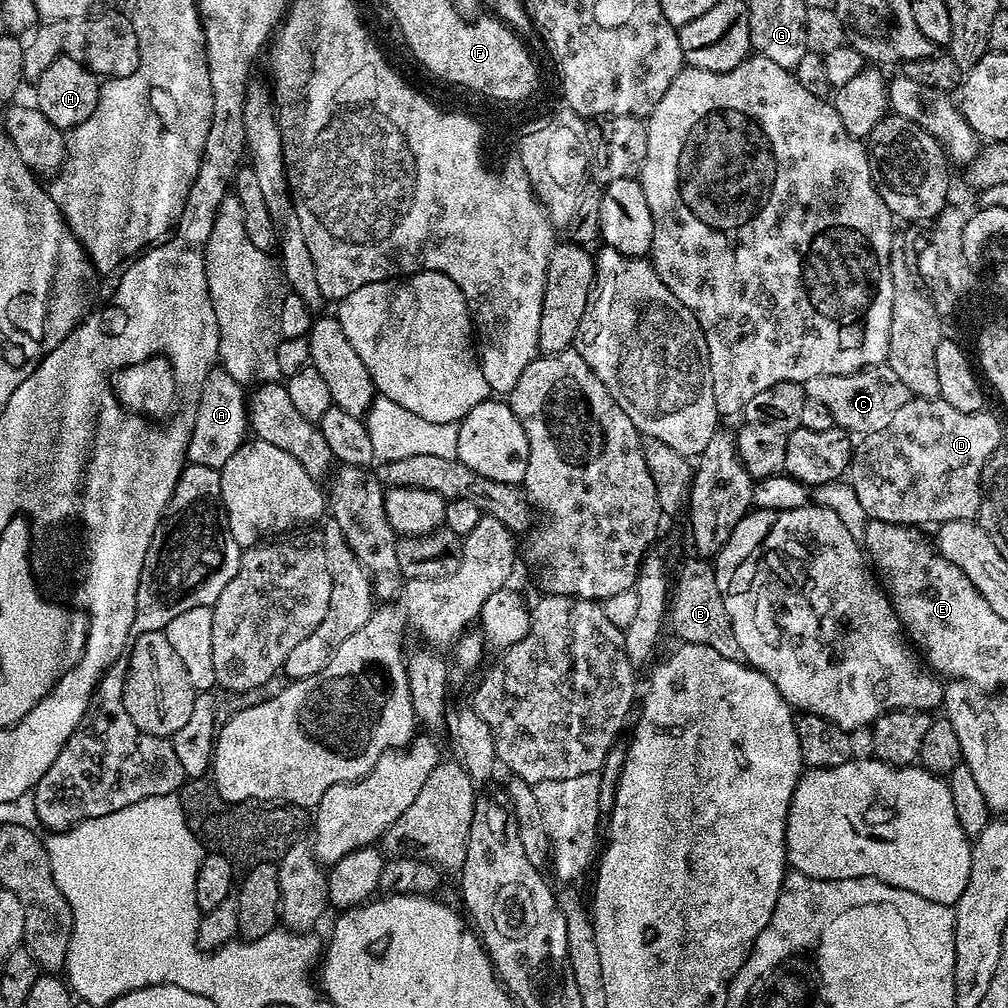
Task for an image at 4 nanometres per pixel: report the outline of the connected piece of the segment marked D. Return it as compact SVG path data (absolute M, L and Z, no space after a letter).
M918 396L908 399L906 406L902 406L895 412L894 418L890 418L890 426L882 426L882 430L874 430L874 434L863 437L855 445L852 465L848 467L847 475L850 477L850 483L854 488L854 492L858 494L858 500L862 502L862 507L869 520L881 520L882 522L903 524L905 526L925 526L924 524L939 526L945 524L948 520L976 520L979 517L980 508L982 512L982 485L980 483L982 470L988 459L1005 443L1004 432L1000 429L1000 420L996 416L991 416L990 412L988 410L963 412L957 410L955 406L950 406L950 402L945 400L939 398L927 400Z

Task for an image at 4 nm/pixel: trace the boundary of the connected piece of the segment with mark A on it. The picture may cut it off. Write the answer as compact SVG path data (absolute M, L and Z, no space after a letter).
M222 367L213 368L206 378L206 386L202 386L202 398L198 398L198 414L194 418L194 430L190 434L187 463L224 468L226 462L230 462L234 450L246 443L249 432L245 385L232 378Z

